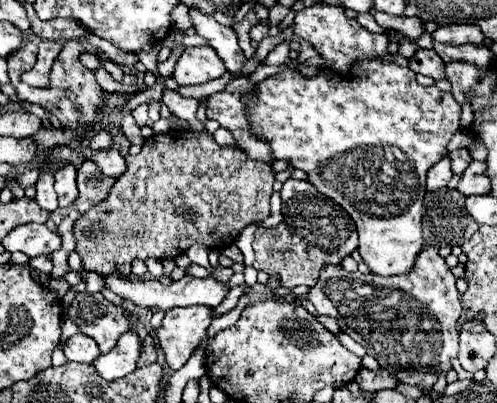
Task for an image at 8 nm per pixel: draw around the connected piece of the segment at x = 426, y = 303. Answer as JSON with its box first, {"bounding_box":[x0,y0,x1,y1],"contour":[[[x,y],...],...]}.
{"bounding_box":[305,246,463,374],"contour":[[[435,246],[423,248],[417,254],[413,270],[397,276],[347,272],[341,264],[325,264],[321,268],[317,284],[311,286],[305,296],[315,306],[317,314],[333,316],[339,322],[341,330],[353,336],[355,342],[365,346],[369,356],[373,356],[389,374],[397,374],[399,370],[447,374],[451,370],[451,360],[457,358],[459,354],[457,320],[463,308],[461,308],[459,292],[455,288],[455,276],[451,268],[445,264],[445,260],[439,256],[439,250]]]}

